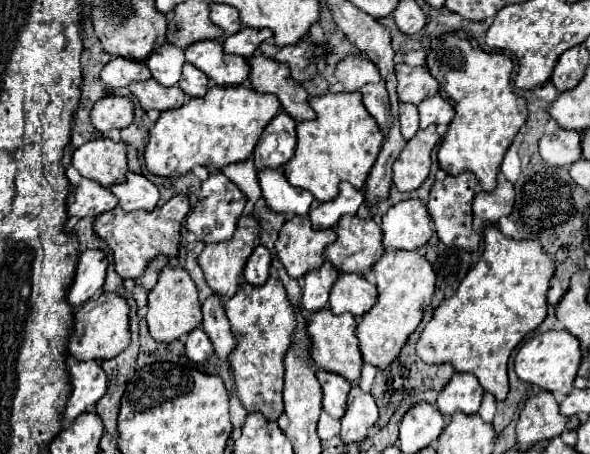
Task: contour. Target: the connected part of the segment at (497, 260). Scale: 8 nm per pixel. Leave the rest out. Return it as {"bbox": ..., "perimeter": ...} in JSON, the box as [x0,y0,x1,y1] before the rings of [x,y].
{"bbox":[416,227,554,415],"perimeter":[[[496,227],[490,229],[492,249],[484,251],[456,293],[434,309],[416,345],[424,363],[452,363],[460,371],[438,393],[436,405],[442,415],[456,411],[476,413],[484,391],[504,401],[508,393],[506,365],[512,349],[546,319],[546,291],[554,261],[542,251],[538,241],[516,241],[504,237]]]}

